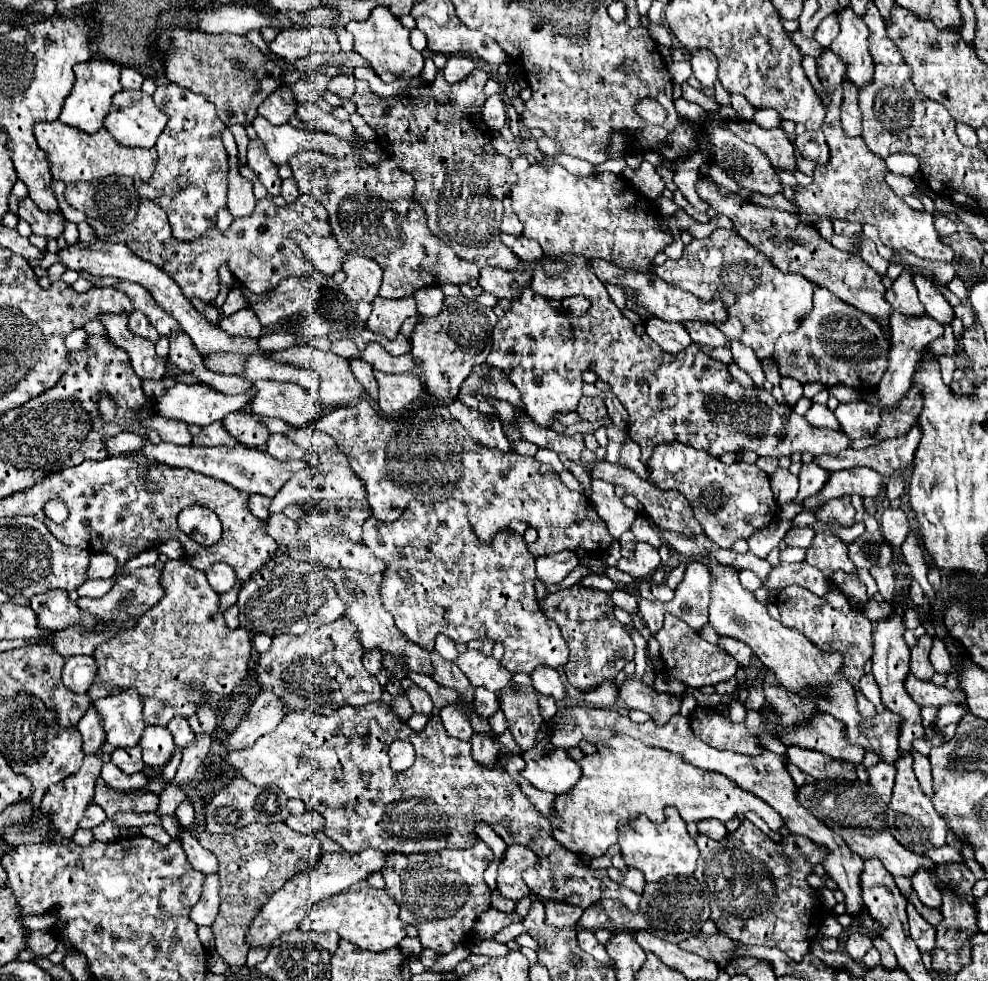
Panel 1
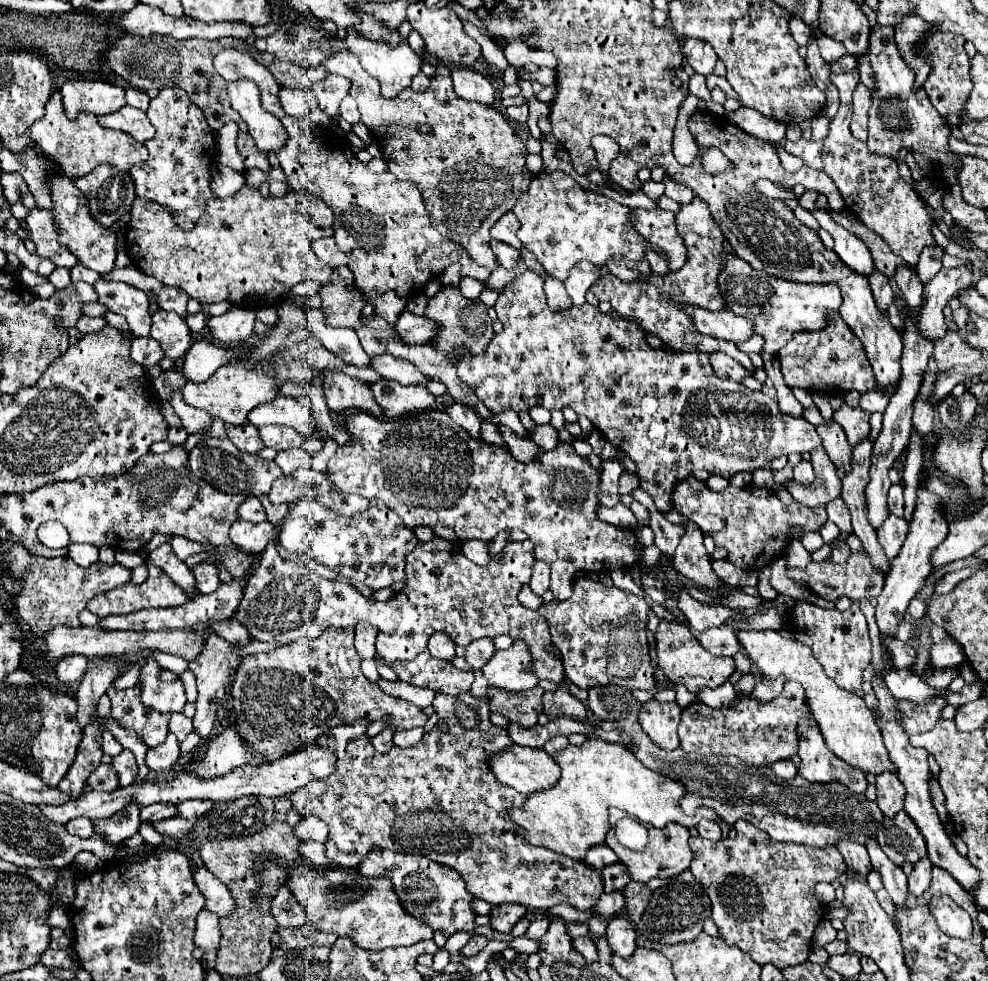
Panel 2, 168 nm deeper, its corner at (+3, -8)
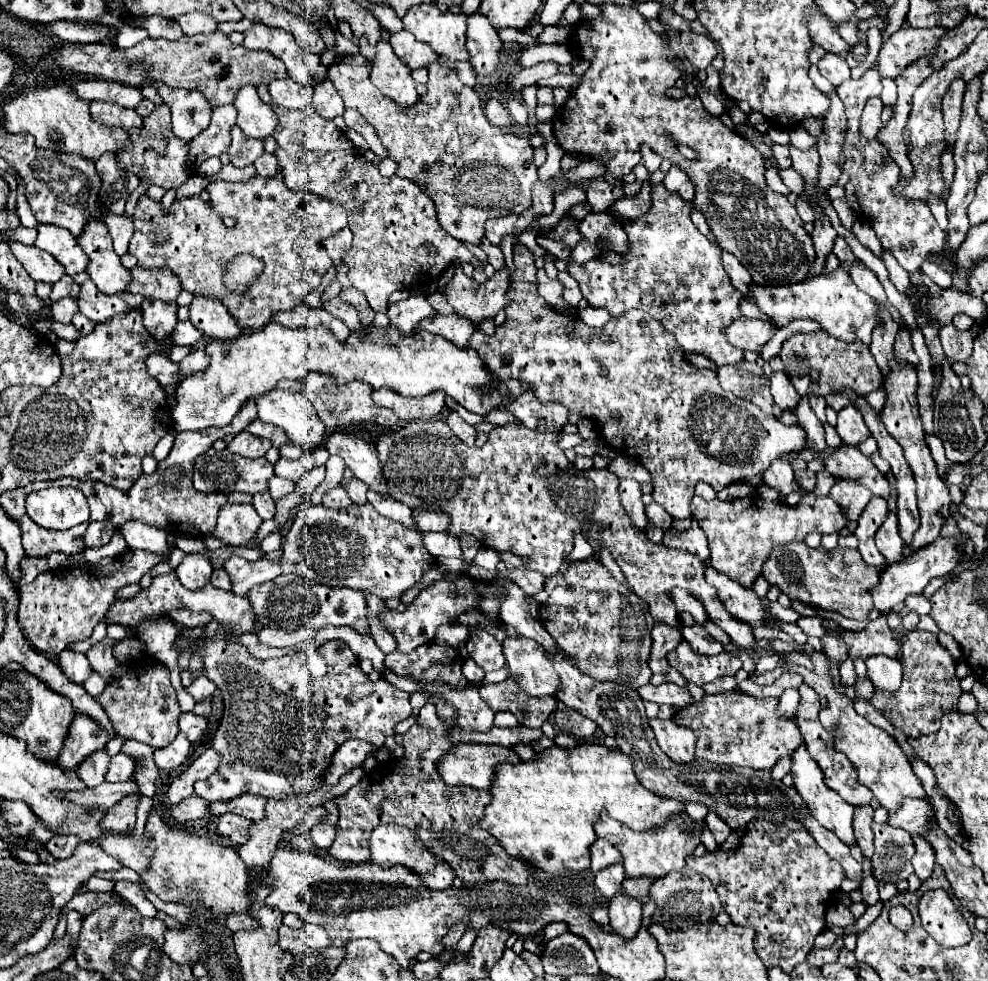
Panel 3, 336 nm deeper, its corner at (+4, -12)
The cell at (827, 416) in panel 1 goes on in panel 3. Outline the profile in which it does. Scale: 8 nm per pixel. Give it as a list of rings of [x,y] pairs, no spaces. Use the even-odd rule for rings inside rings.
[[[848,444],[836,446],[832,454],[824,460],[824,464],[826,464],[826,470],[836,478],[862,484],[876,496],[888,498],[890,494],[886,478],[876,470],[872,460],[866,458],[856,446],[848,446]]]

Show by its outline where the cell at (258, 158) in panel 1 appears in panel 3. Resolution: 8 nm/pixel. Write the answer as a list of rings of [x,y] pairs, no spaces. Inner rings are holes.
[[[234,126],[232,128],[232,144],[230,144],[228,154],[230,154],[230,162],[236,168],[244,168],[244,166],[254,164],[254,160],[264,154],[264,144],[262,144],[262,140],[246,138],[242,134],[242,130],[238,130],[238,126]]]

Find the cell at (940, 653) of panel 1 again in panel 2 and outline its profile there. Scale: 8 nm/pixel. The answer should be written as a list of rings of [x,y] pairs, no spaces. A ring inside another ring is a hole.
[[[947,638],[939,644],[933,646],[931,650],[931,662],[941,670],[941,668],[949,668],[949,666],[959,666],[965,662],[965,654],[963,648],[959,646],[959,642],[955,638]]]

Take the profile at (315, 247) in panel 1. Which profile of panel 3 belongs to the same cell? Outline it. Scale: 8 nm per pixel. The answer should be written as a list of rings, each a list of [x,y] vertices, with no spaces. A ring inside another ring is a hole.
[[[346,226],[346,228],[340,230],[338,234],[330,236],[330,238],[324,242],[324,246],[326,246],[328,256],[330,256],[336,264],[340,264],[342,258],[344,258],[344,254],[346,254],[346,252],[350,250],[350,246],[352,246],[352,232],[350,232],[350,228]]]

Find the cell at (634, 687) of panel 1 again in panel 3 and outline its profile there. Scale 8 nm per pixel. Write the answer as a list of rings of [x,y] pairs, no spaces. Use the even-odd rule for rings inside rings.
[[[650,718],[652,732],[658,740],[658,746],[674,760],[674,762],[690,762],[694,760],[694,732],[678,726],[672,720]]]

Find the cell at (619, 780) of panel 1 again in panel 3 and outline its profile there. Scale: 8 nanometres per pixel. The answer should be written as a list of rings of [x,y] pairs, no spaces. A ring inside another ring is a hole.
[[[578,744],[576,748],[552,746],[540,754],[538,760],[522,764],[502,764],[498,766],[498,780],[494,790],[490,790],[492,802],[484,810],[480,826],[488,830],[512,856],[520,856],[544,872],[560,878],[570,878],[572,874],[586,874],[590,868],[590,846],[596,840],[592,832],[594,824],[600,820],[600,812],[606,808],[612,818],[628,824],[632,830],[654,830],[666,824],[674,814],[682,814],[682,802],[674,798],[664,798],[646,790],[636,772],[634,760],[618,748],[608,748],[602,744]]]

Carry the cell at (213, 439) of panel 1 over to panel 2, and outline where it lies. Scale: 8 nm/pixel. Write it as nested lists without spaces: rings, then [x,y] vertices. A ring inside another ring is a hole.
[[[173,390],[173,394],[167,398],[167,402],[173,406],[175,414],[181,418],[183,428],[185,428],[189,434],[195,434],[199,428],[211,426],[211,416],[209,416],[205,410],[189,408],[189,406],[183,402],[179,390]]]

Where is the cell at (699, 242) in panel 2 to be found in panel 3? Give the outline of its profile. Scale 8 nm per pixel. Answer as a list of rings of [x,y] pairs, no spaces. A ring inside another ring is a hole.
[[[662,184],[652,186],[650,212],[644,214],[642,218],[636,218],[630,226],[624,228],[630,238],[630,252],[624,254],[624,266],[610,266],[600,260],[590,260],[586,264],[570,264],[568,272],[578,280],[580,290],[590,306],[606,308],[610,316],[618,316],[632,308],[646,310],[654,314],[658,322],[662,322],[664,330],[676,338],[676,342],[684,348],[684,352],[704,354],[716,366],[738,364],[744,360],[744,352],[738,350],[736,346],[730,346],[722,330],[730,325],[732,320],[742,317],[740,312],[742,292],[732,286],[730,276],[722,266],[720,246],[708,240],[690,220],[692,210],[696,210],[694,202],[682,200],[678,194],[668,192]]]

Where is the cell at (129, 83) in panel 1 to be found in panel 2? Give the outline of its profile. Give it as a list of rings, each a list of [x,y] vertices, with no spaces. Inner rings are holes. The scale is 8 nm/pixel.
[[[127,88],[127,104],[139,110],[147,110],[149,108],[149,96],[145,90],[137,90],[137,88]]]

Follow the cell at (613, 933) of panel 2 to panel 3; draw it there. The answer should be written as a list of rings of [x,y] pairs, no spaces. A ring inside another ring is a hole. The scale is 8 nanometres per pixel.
[[[618,892],[610,906],[610,926],[614,930],[614,934],[622,936],[624,940],[632,940],[636,936],[636,932],[640,930],[640,920],[642,920],[642,904],[634,898],[626,898],[622,896],[622,892]]]

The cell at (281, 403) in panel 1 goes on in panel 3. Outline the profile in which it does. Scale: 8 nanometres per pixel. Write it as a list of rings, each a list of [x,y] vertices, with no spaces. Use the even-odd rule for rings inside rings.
[[[272,390],[258,398],[256,408],[262,422],[282,428],[290,442],[302,448],[316,448],[328,432],[304,394]]]

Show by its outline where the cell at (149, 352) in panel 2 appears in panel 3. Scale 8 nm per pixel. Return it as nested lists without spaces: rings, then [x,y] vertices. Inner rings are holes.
[[[152,352],[146,358],[146,368],[148,368],[148,374],[152,378],[156,378],[162,386],[170,384],[170,382],[180,382],[180,376],[178,376],[180,368],[178,368],[178,364],[170,362],[170,358],[166,354]]]

